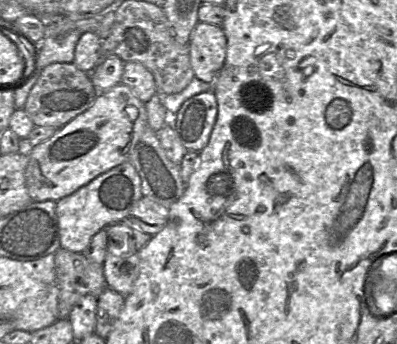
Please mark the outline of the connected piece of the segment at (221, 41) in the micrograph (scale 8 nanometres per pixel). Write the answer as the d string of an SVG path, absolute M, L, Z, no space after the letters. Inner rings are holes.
M199 21L190 38L189 54L195 76L213 84L226 60L227 37L223 28Z

